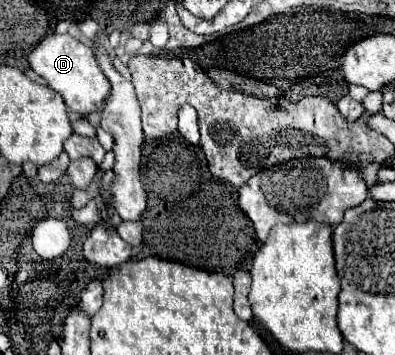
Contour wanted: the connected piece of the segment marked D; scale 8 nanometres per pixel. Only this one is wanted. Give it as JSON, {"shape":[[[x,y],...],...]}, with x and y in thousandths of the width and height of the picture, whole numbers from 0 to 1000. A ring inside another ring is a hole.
{"shape":[[[177,96],[116,101],[96,124],[96,135],[86,135],[71,152],[71,180],[91,208],[101,208],[116,225],[116,237],[137,259],[157,265],[157,276],[167,282],[167,299],[203,327],[223,327],[228,315],[248,315],[273,270],[273,254],[278,254],[273,225],[253,203],[233,141],[223,130],[213,130],[208,118],[197,118],[192,107],[182,107]]]}

